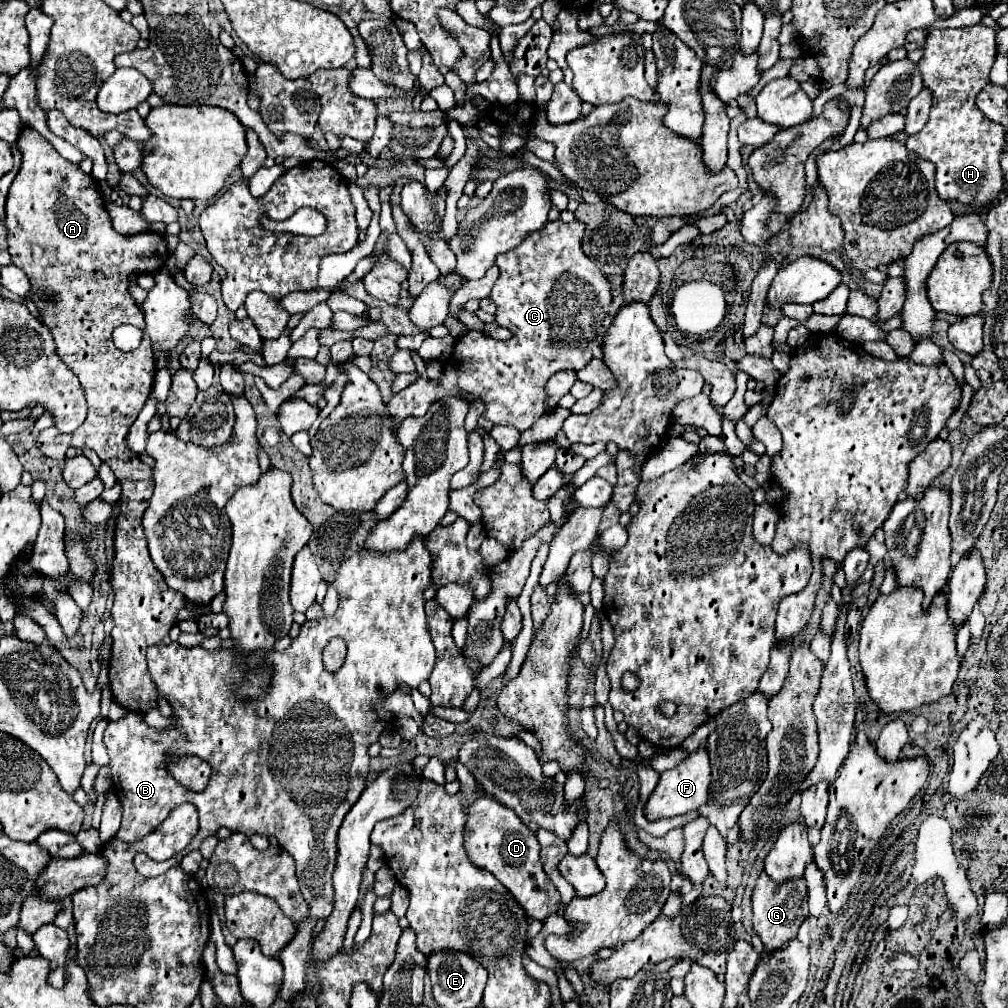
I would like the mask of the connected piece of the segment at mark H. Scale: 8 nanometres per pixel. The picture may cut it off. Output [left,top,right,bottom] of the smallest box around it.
[907,23,1005,209]

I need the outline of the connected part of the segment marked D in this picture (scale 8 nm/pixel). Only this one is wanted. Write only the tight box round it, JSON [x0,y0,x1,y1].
[465,795,561,921]

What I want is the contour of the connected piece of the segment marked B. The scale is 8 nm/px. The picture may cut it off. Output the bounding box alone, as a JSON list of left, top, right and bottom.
[103,537,435,919]

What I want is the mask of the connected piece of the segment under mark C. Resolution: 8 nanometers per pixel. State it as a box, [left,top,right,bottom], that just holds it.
[387,219,613,431]

